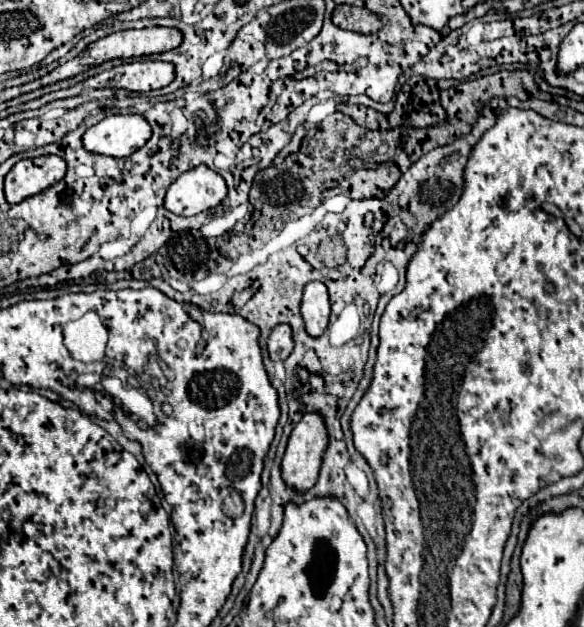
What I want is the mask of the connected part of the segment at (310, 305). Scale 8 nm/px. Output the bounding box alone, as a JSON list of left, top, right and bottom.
[301,281,329,337]

